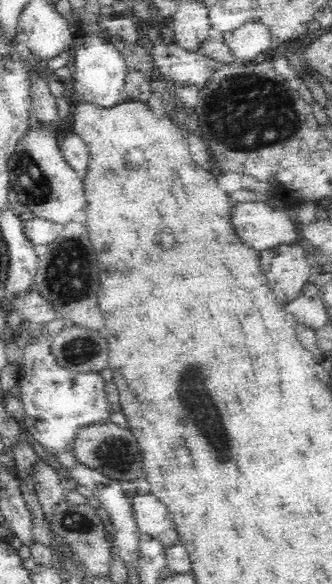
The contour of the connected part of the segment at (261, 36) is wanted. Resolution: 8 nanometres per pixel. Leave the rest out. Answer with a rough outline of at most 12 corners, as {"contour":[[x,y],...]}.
{"contour":[[253,19],[224,33],[237,64],[274,49],[267,26]]}

